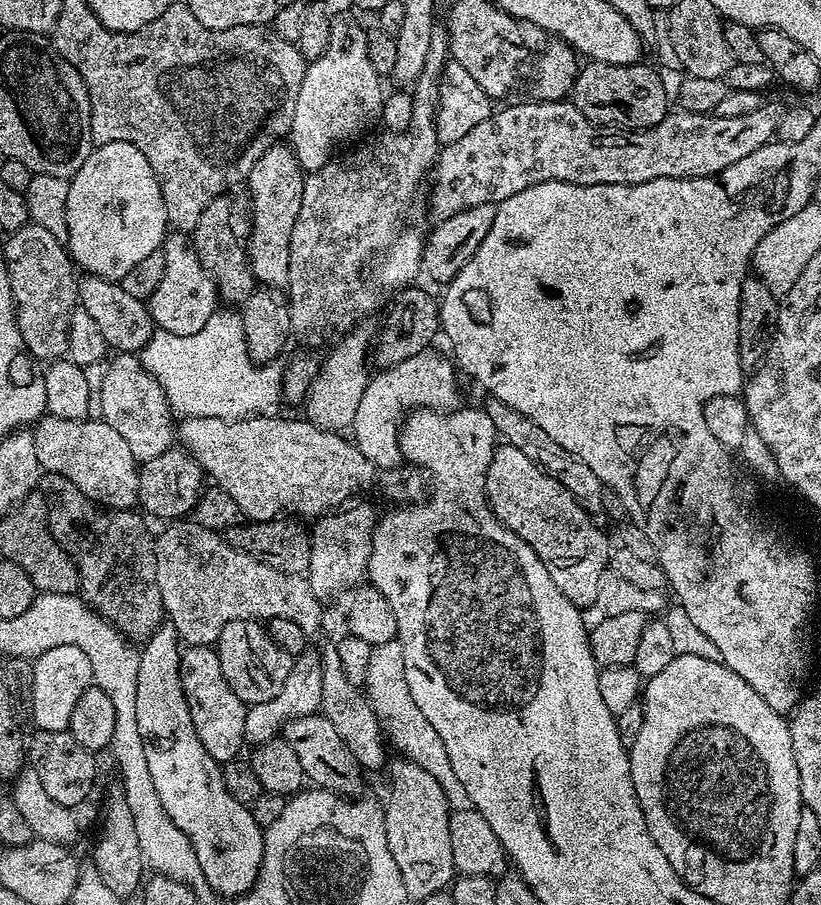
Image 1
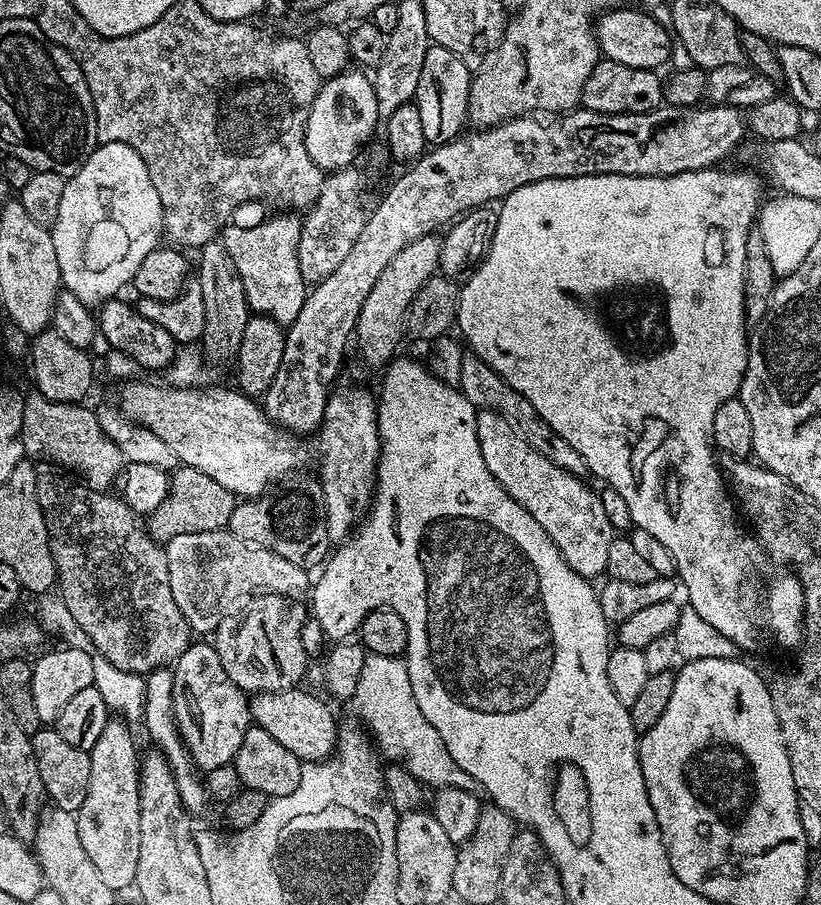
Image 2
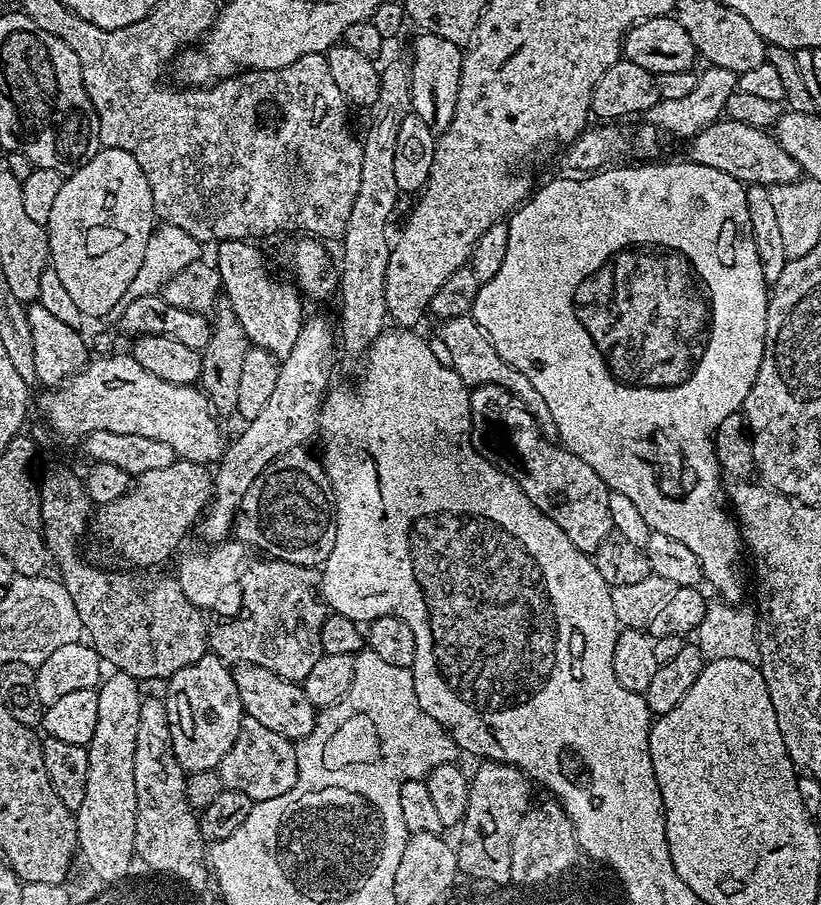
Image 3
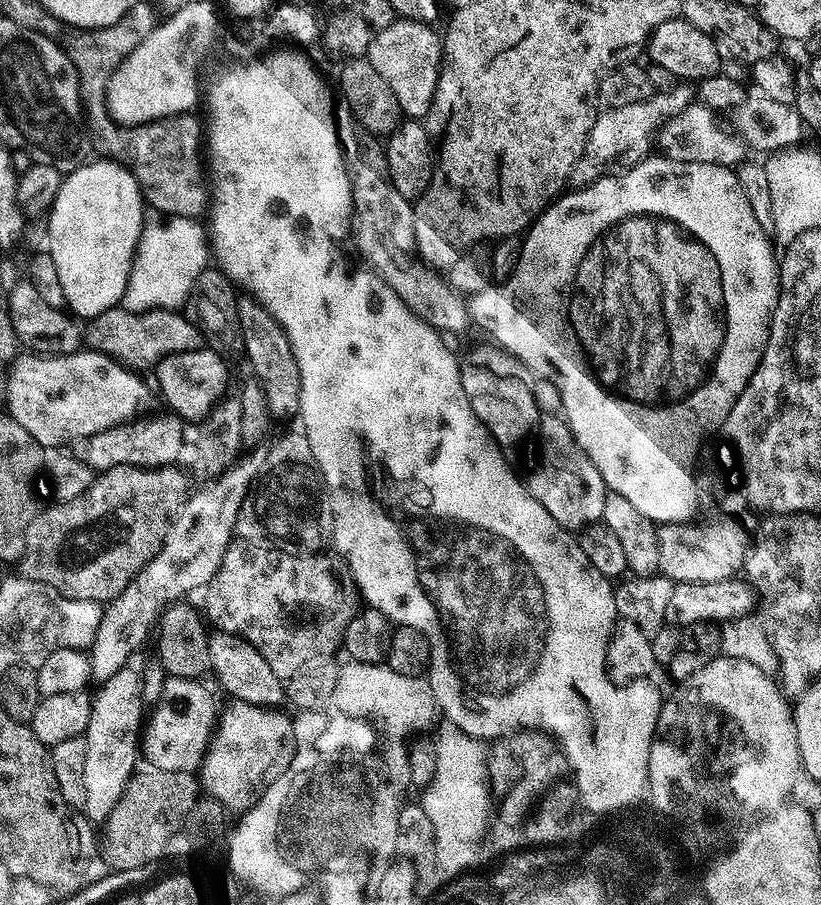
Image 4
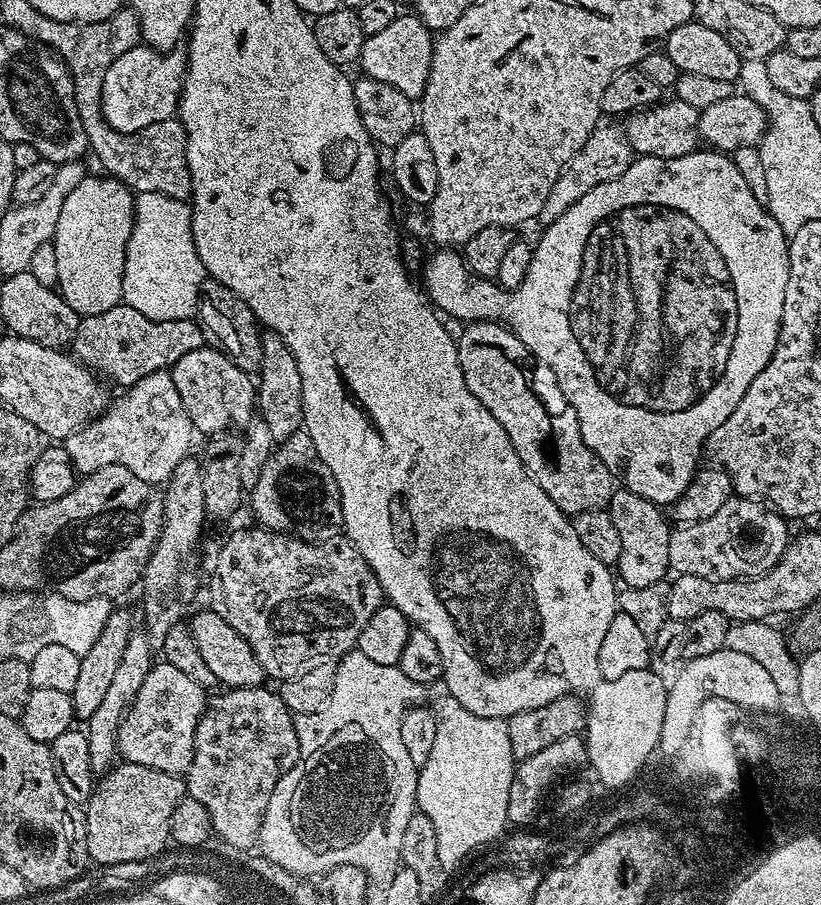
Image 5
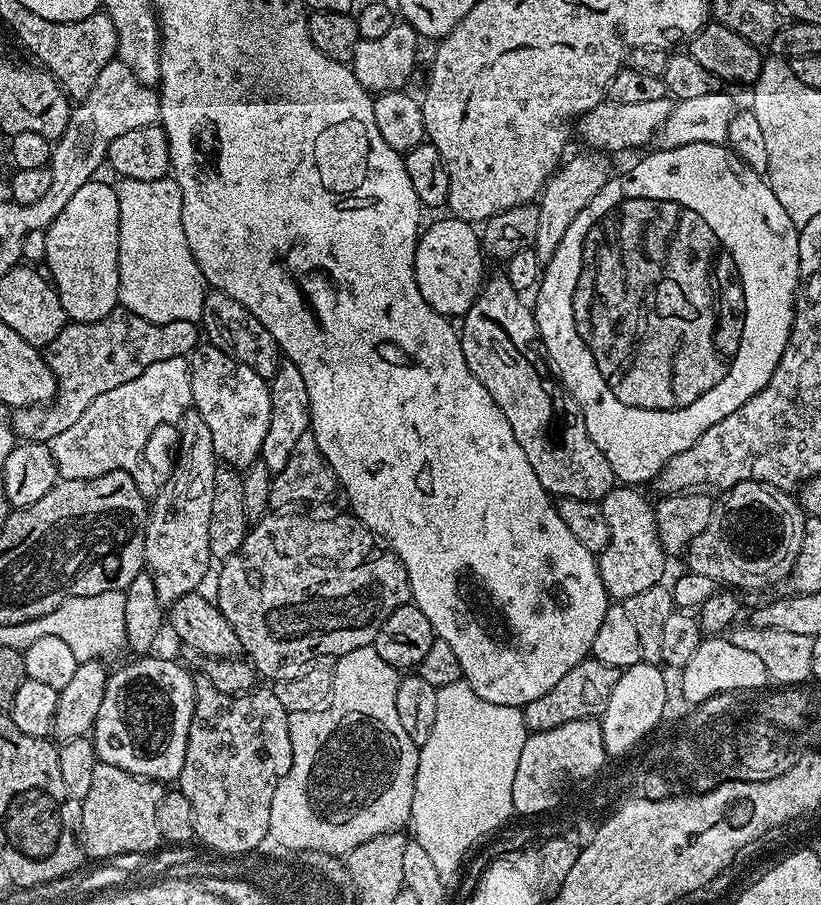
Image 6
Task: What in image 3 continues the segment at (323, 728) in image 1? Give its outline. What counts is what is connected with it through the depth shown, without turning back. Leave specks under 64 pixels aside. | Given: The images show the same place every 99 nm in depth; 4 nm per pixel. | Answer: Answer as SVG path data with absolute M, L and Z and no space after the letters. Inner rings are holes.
M246 664L232 668L234 686L238 686L238 698L244 707L244 715L262 722L262 726L282 734L288 740L299 742L310 730L314 730L318 709L306 698L299 683L282 678L262 666Z

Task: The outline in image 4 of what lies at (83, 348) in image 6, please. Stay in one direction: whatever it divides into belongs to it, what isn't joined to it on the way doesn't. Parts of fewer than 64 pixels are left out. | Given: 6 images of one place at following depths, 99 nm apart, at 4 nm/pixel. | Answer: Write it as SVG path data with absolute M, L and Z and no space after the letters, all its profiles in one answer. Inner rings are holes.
M117 306L91 317L87 321L86 344L91 351L111 356L119 364L124 365L125 368L133 370L145 370L144 368L148 368L148 370L152 370L155 369L164 356L169 356L175 352L193 352L205 347L206 340L204 339L206 339L206 336L202 331L201 325L193 322L191 319L188 321L183 316L184 314L183 311L170 308L151 308L149 312L129 312L127 308Z

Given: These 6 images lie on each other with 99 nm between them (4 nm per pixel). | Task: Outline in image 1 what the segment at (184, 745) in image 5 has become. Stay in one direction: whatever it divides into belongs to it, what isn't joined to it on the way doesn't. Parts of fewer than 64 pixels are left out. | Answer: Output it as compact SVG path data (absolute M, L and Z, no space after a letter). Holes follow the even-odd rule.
M194 644L185 647L180 653L180 677L182 678L182 694L186 698L186 706L190 710L190 722L198 734L198 742L206 748L206 754L218 762L235 761L241 754L240 747L245 747L244 731L246 730L246 714L248 708L240 701L238 694L230 690L230 682L222 674L222 666L218 662L215 647L207 644Z

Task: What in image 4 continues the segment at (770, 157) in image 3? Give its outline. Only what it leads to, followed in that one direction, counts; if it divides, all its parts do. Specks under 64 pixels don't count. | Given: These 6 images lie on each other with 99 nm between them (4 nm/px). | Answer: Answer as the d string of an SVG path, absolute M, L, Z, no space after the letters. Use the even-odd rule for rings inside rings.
M694 102L686 110L670 118L654 137L659 155L674 162L710 162L721 164L724 168L735 169L744 163L749 155L749 145L731 127L719 124L717 113L706 105Z

